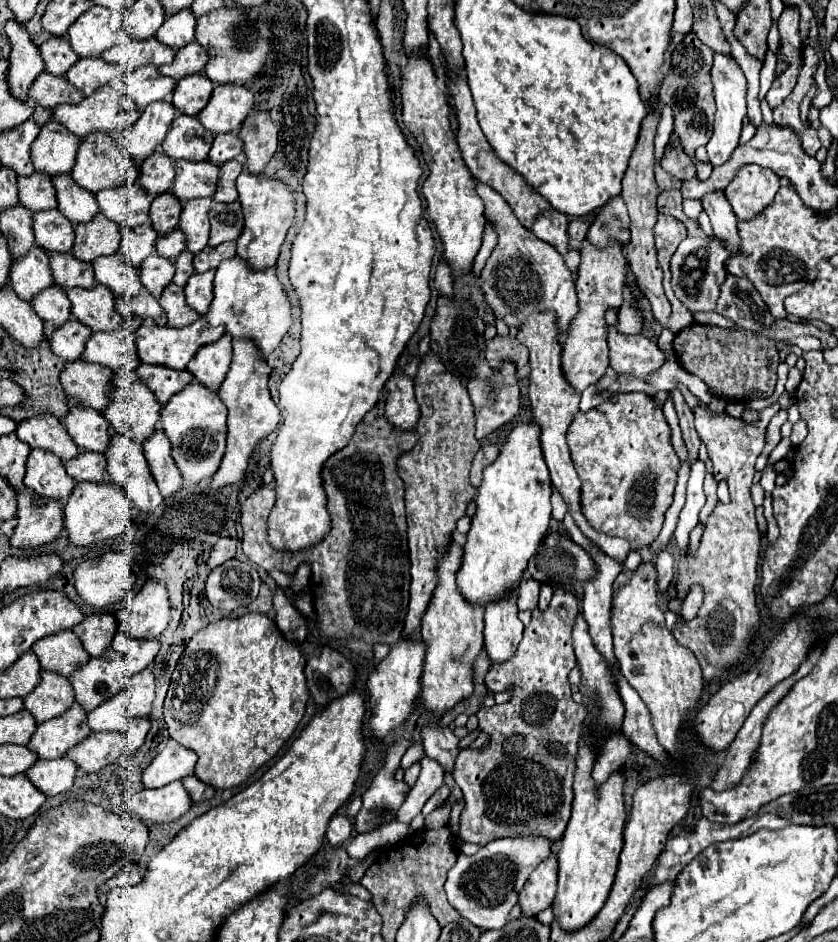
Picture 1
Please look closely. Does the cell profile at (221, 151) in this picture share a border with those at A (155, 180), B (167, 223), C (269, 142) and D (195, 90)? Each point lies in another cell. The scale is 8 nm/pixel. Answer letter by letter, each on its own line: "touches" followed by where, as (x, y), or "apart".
A: apart
B: apart
C: touches (243, 143)
D: apart

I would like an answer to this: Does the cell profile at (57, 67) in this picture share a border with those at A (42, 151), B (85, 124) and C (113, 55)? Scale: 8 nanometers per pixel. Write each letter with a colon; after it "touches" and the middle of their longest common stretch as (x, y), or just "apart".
A: apart
B: apart
C: apart

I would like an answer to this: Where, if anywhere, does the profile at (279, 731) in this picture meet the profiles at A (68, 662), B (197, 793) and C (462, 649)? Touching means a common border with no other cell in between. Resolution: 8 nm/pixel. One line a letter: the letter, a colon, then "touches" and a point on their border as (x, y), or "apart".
A: apart
B: touches (204, 782)
C: apart

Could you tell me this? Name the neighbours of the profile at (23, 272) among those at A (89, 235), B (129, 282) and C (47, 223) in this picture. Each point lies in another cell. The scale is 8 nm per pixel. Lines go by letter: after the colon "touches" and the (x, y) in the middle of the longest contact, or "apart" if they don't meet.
A: apart
B: apart
C: touches (42, 247)

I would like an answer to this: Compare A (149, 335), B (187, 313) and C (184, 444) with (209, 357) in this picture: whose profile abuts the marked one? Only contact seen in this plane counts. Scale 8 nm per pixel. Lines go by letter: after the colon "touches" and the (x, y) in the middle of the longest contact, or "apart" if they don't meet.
A: touches (202, 346)
B: apart
C: touches (204, 385)

